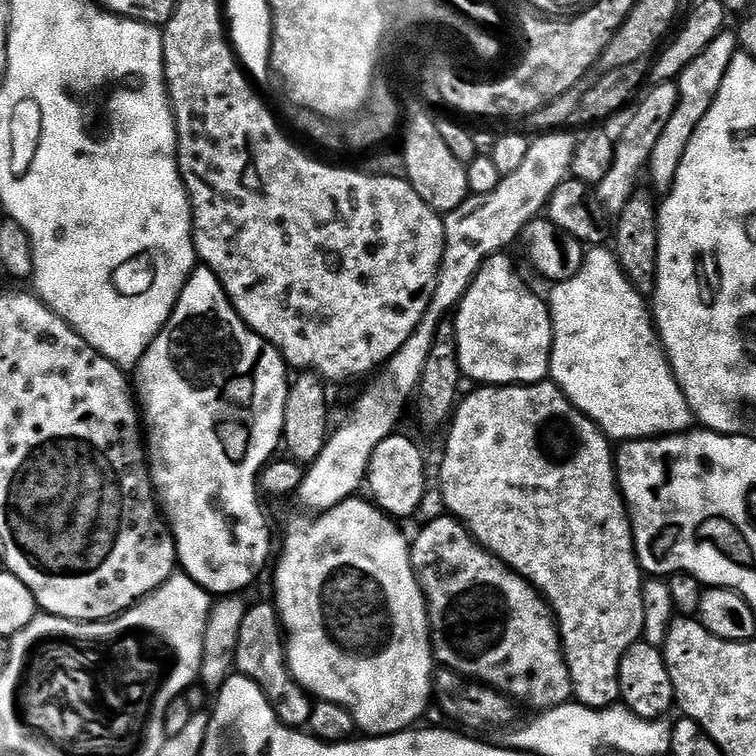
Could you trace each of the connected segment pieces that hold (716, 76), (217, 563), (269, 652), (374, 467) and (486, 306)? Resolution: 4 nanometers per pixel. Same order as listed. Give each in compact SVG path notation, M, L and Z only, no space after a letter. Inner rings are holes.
M725 30L718 34L686 70L682 70L678 86L678 106L674 109L674 114L670 117L670 122L666 122L662 135L658 137L658 143L648 159L646 176L652 179L653 193L666 194L674 186L674 178L678 174L678 166L682 166L682 154L686 154L686 146L690 146L690 138L694 138L694 130L706 118L706 110L714 102L719 88L722 87L722 78L726 78L726 70L730 70L730 62L734 62L738 51L738 36L735 31Z
M197 266L193 268L192 273L188 276L188 281L182 286L182 290L178 294L176 299L176 305L174 310L170 314L170 318L166 322L166 326L162 326L162 330L154 338L154 342L146 350L146 354L140 360L139 364L136 365L134 369L134 375L136 375L136 380L134 376L134 396L138 401L139 411L142 413L142 428L146 433L146 455L148 458L148 466L152 473L152 487L156 493L156 498L159 507L162 509L162 515L169 528L172 529L172 537L176 539L176 559L178 561L179 567L182 569L183 575L191 578L198 586L202 586L206 591L209 592L213 597L219 598L223 596L234 596L237 594L242 594L246 592L246 588L250 587L252 583L256 580L256 575L263 570L264 567L269 567L270 556L268 560L268 554L273 553L274 544L272 548L272 532L268 529L268 520L264 517L264 512L260 509L260 500L262 501L261 493L258 491L258 481L260 479L260 472L264 468L265 464L269 460L273 459L277 455L278 449L282 444L282 437L284 435L284 419L286 418L286 394L288 393L288 382L290 379L290 369L288 364L282 358L282 354L271 344L266 342L263 338L259 336L254 330L250 330L246 326L246 322L243 320L239 314L234 310L234 306L230 302L230 298L226 294L226 290L222 286L222 282L218 282L218 278L214 275L211 270L203 266Z
M253 603L247 609L238 630L234 668L239 675L250 678L263 690L274 714L278 714L278 718L287 728L300 730L307 725L314 700L292 677L292 672L288 668L286 640L282 635L280 618L271 603L256 605Z
M393 434L382 438L374 452L370 454L366 479L366 492L373 504L385 515L404 522L424 504L428 492L428 472L424 469L424 456L420 448L408 436Z
M497 254L486 258L476 277L470 282L466 294L460 299L459 308L454 312L456 326L456 349L461 373L480 386L503 386L506 384L539 384L549 379L550 358L552 357L552 315L547 299L539 296L534 289L512 269L508 254Z

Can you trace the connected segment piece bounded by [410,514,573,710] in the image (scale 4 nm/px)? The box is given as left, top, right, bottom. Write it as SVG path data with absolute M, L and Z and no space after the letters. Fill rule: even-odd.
M441 514L436 516L420 533L410 540L410 555L412 565L416 571L416 577L422 590L424 598L428 603L428 630L432 633L432 655L437 665L445 668L452 668L460 672L463 676L470 676L473 680L481 680L483 684L489 684L492 688L497 688L505 696L511 698L517 705L529 704L532 710L547 710L567 704L573 699L572 683L570 682L570 670L564 661L564 647L560 644L560 631L556 628L556 618L548 603L532 585L527 584L525 580L510 566L502 563L494 553L483 548L471 534L465 524L460 523L455 516Z

